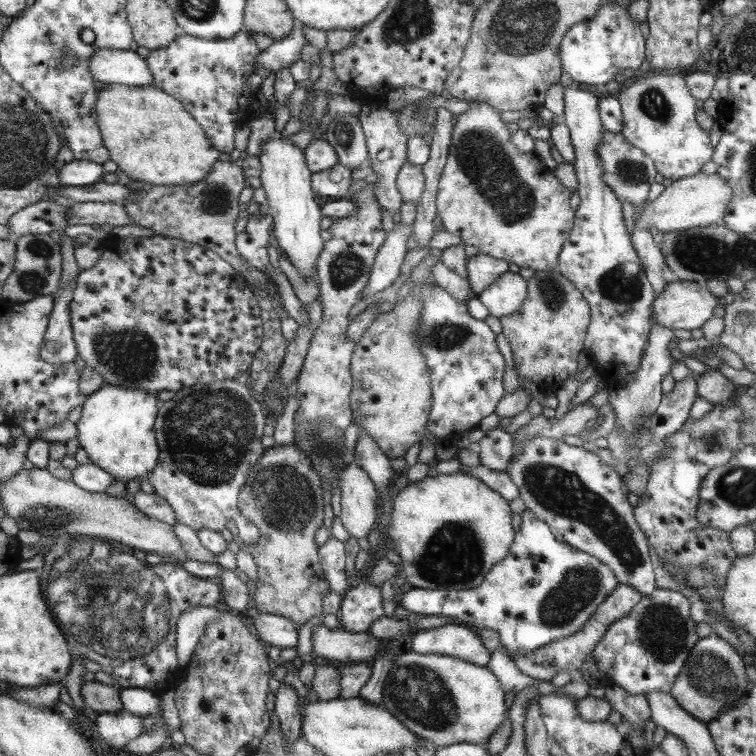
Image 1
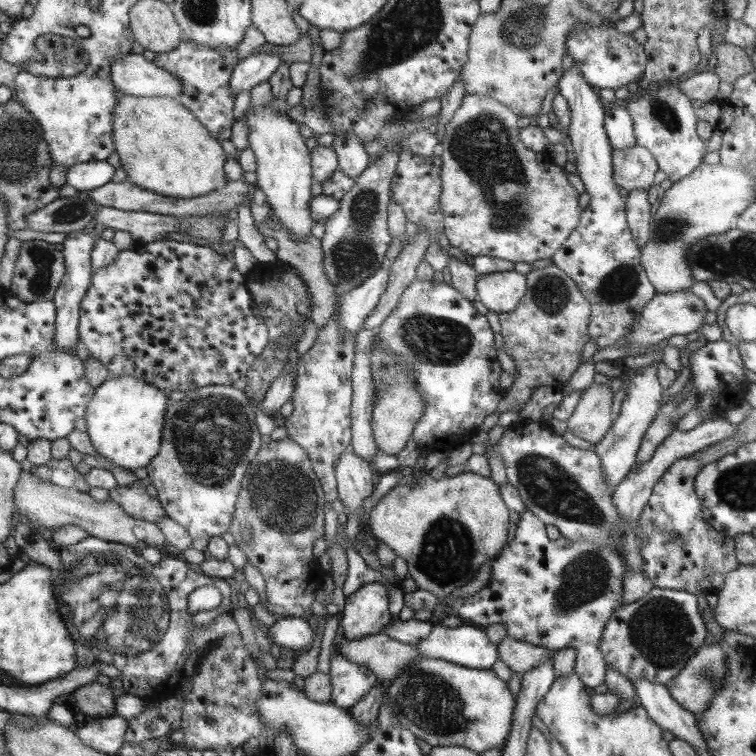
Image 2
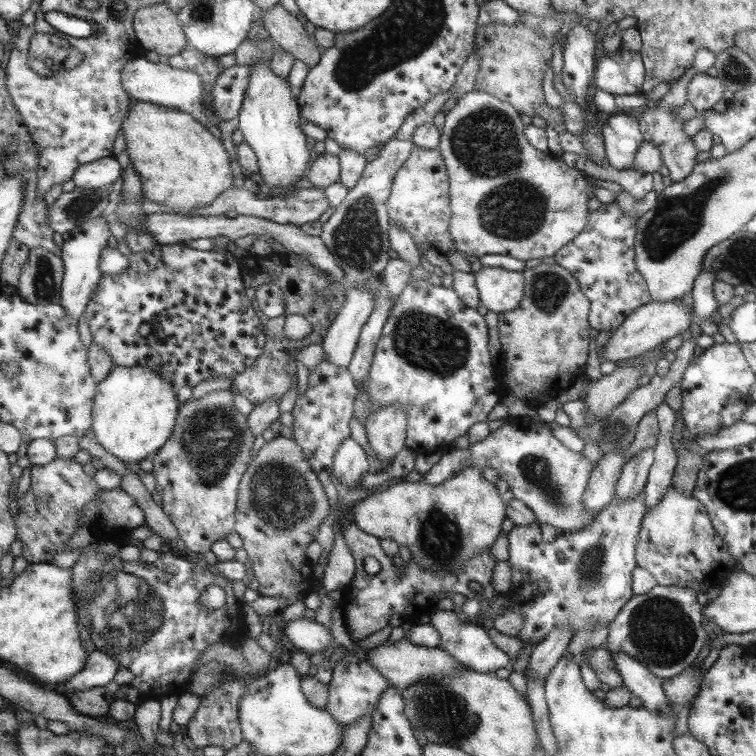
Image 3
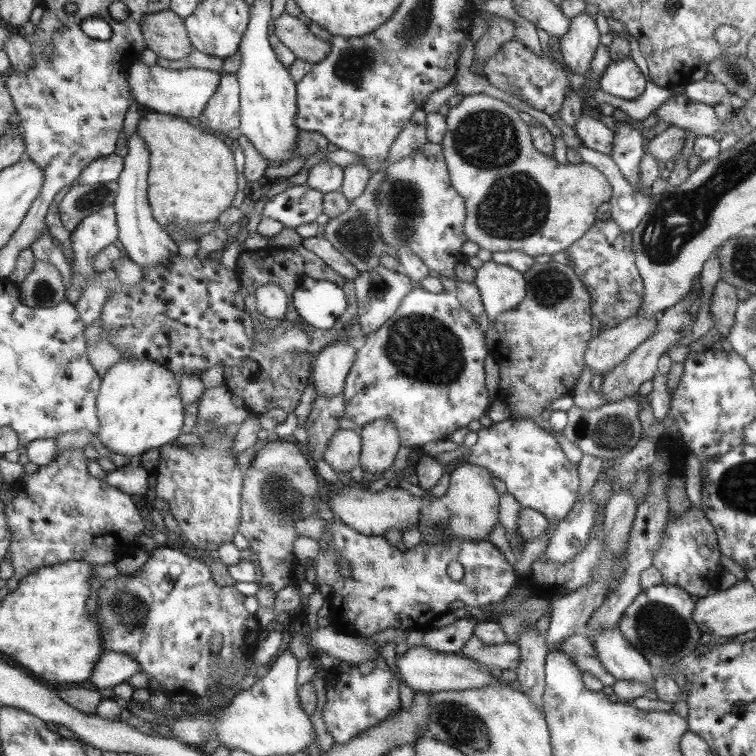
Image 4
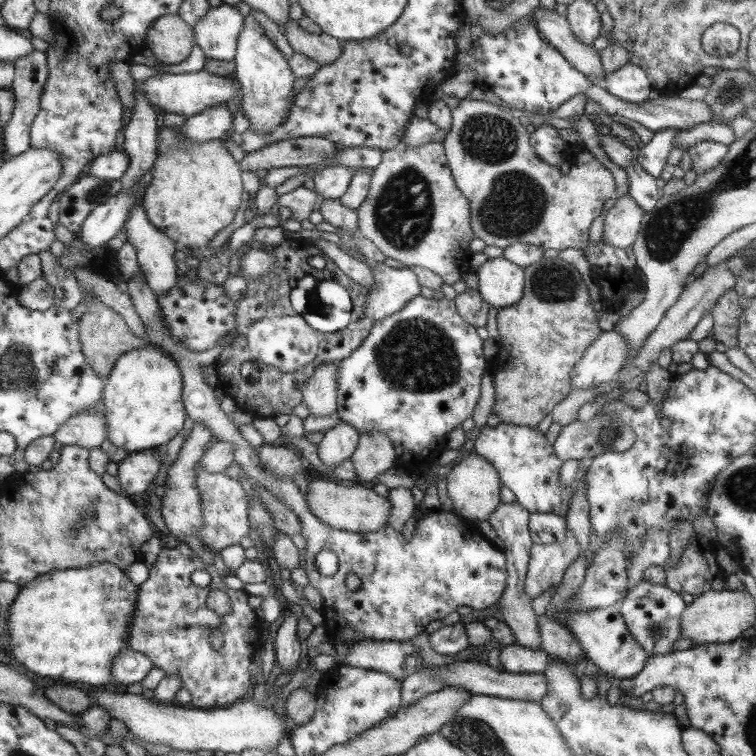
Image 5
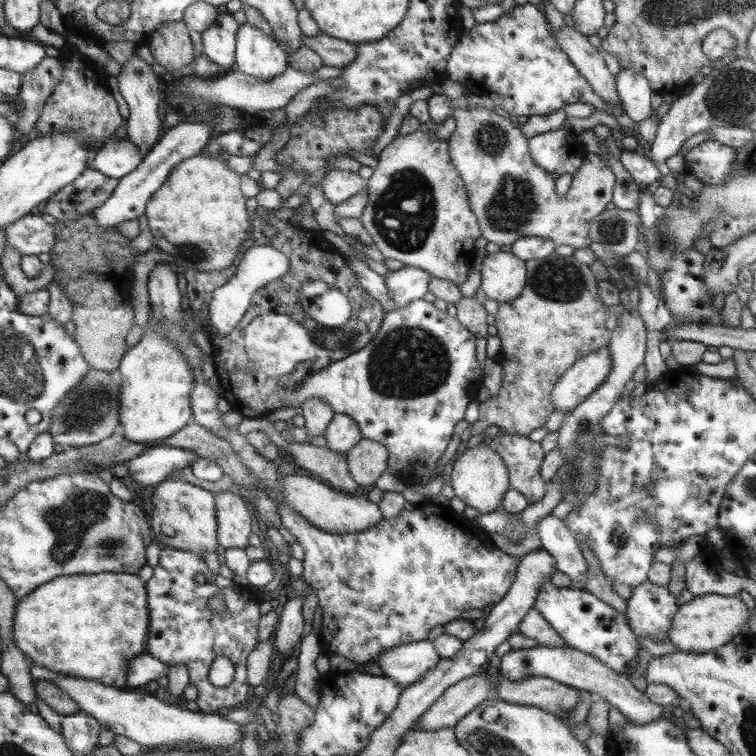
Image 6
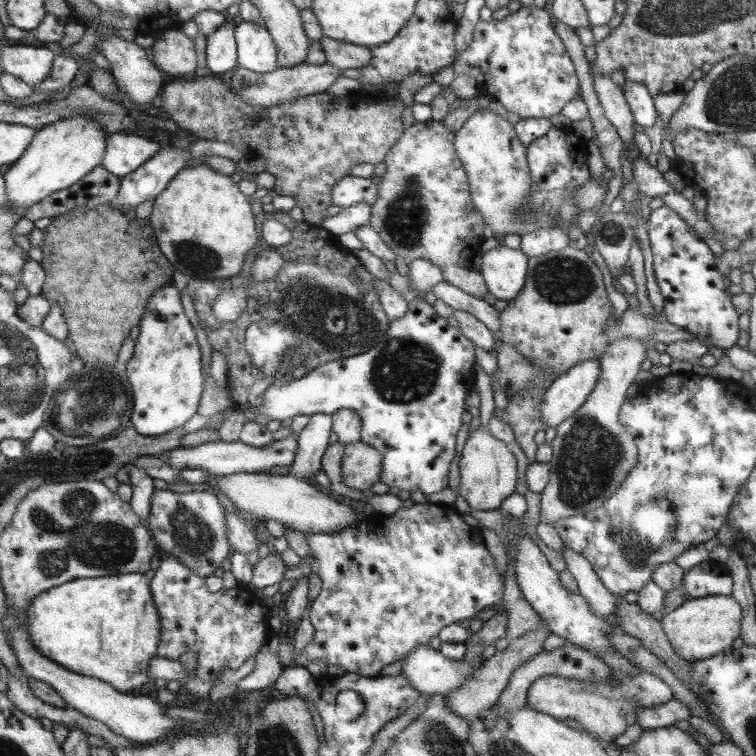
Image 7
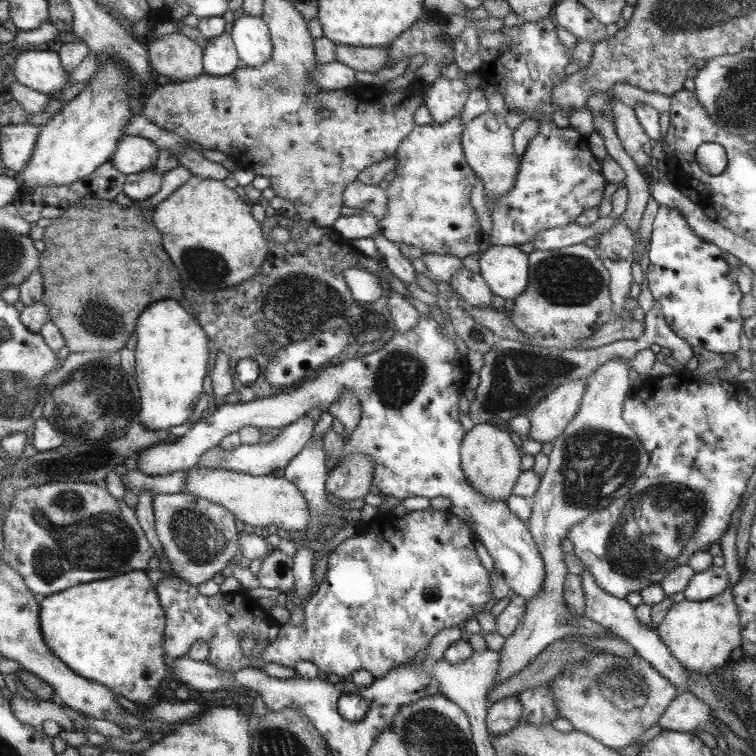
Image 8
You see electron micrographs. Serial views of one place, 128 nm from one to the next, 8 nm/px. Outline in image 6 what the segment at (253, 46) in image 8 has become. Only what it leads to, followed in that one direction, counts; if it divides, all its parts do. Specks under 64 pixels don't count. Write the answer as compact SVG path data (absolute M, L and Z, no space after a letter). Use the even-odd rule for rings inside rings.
M243 23L236 32L233 68L259 82L281 75L288 66L287 55L273 36L253 25Z

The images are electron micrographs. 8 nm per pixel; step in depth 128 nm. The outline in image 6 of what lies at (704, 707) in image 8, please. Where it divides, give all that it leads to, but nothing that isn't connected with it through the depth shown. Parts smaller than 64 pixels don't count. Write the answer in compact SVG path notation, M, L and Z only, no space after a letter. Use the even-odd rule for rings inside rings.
M535 645L531 648L509 649L501 658L499 674L507 680L518 681L532 676L549 677L551 680L560 681L579 691L605 699L611 707L617 708L621 714L635 724L643 724L659 719L662 707L650 701L648 697L637 691L626 674L613 672L603 661L579 649L564 646L551 648L549 646Z

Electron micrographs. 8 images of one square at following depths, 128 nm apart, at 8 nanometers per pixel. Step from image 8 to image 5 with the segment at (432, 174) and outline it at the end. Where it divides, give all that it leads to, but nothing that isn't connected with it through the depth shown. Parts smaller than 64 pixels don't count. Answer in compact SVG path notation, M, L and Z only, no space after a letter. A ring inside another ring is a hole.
M400 142L383 152L380 163L370 174L370 183L364 201L356 208L357 233L367 238L387 258L398 260L405 267L421 267L437 274L446 285L452 285L469 270L469 240L473 238L468 199L456 187L443 143L412 146Z

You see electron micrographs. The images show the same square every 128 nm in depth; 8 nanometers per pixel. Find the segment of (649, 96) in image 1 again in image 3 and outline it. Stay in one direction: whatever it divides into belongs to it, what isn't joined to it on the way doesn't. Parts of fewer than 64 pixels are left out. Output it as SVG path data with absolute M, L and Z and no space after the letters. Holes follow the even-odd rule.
M650 102L647 107L641 110L641 116L636 119L638 129L645 142L649 142L661 152L662 162L668 170L669 180L678 183L687 175L691 174L695 164L695 155L698 150L692 141L692 137L683 132L683 119L673 117L672 108L657 106L657 102Z

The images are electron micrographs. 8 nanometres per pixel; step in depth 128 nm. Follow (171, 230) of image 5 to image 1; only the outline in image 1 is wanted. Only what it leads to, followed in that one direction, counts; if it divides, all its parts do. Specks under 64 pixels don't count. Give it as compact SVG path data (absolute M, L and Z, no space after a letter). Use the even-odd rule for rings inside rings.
M106 84L96 96L97 123L109 160L115 162L116 168L122 170L129 180L186 187L204 179L211 171L219 149L208 140L204 129L176 97L152 84Z

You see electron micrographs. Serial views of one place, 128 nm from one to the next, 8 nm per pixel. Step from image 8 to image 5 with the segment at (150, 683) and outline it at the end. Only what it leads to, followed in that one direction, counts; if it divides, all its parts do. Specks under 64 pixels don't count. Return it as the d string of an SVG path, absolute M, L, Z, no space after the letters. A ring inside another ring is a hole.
M105 561L45 573L23 587L15 600L8 610L6 632L10 640L8 647L19 664L39 676L63 678L89 686L111 682L112 660L127 644L128 624L132 622L136 602L135 586L125 578L118 565Z

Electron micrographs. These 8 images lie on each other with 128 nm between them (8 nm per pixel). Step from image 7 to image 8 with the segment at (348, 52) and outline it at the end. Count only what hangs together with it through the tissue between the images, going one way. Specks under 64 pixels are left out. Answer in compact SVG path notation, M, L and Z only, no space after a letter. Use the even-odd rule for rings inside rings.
M334 43L334 60L351 70L373 72L388 62L386 47L354 47Z

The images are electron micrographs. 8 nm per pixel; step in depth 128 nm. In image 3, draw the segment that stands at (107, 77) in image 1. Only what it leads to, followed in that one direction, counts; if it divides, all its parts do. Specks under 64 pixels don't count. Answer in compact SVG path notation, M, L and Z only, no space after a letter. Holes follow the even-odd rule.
M139 56L136 59L128 60L120 72L120 80L125 92L129 93L135 101L143 101L157 106L175 108L180 112L188 113L201 124L207 123L203 115L203 107L199 102L202 90L198 76L190 70L171 68L163 59L157 63L147 61L145 57Z

